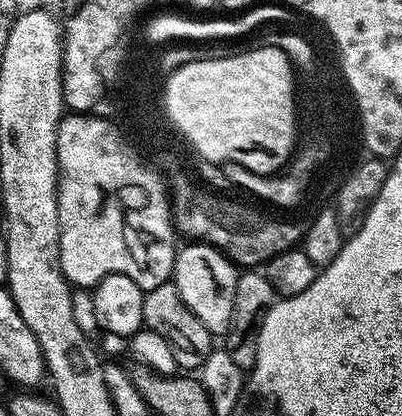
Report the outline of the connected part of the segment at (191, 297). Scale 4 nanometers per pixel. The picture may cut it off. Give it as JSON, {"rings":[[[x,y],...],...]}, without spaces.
{"rings":[[[186,244],[183,250],[181,247],[174,255],[172,281],[180,292],[180,300],[184,300],[184,304],[196,312],[196,320],[208,328],[211,336],[224,336],[230,330],[238,276],[235,263],[212,246]]]}

